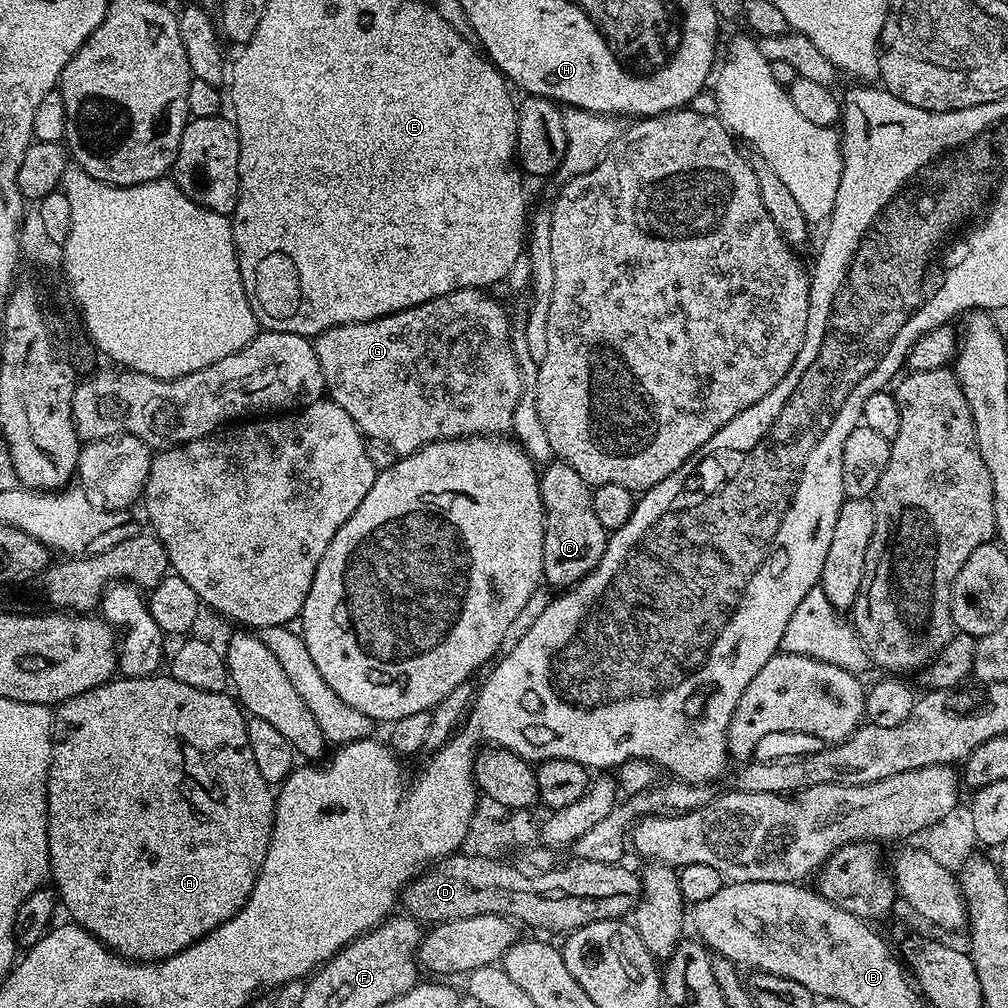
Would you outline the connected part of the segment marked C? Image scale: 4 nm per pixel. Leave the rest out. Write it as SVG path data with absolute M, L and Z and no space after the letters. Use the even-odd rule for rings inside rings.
M559 458L553 461L539 473L544 507L543 583L555 590L567 590L596 569L608 545L610 532L598 522L592 505L593 489L580 477L578 470Z

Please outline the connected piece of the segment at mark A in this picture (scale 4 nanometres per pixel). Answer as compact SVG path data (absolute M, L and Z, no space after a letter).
M153 674L151 676L126 676L113 678L107 684L100 684L96 688L86 690L74 698L65 700L54 712L52 726L53 742L52 757L48 763L48 866L50 869L50 880L58 893L58 900L61 905L68 907L71 923L87 930L91 936L98 938L104 943L104 947L115 952L116 955L126 960L137 962L155 962L168 960L174 954L186 950L196 940L201 940L208 932L213 932L219 924L225 924L229 918L250 898L254 890L254 882L257 874L260 873L262 862L268 853L270 838L272 837L272 823L276 817L276 796L273 785L262 778L258 765L254 762L254 754L250 750L250 738L248 737L248 720L242 711L241 705L228 692L207 692L206 690L194 690L194 686L186 686L186 682L178 682L171 674Z

